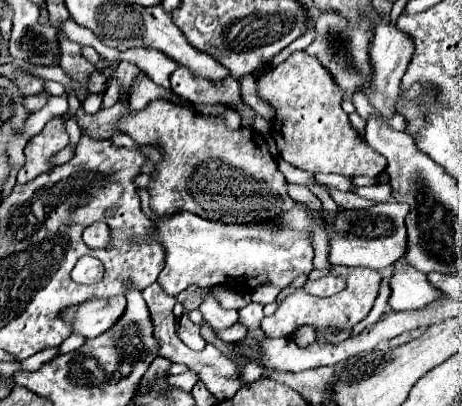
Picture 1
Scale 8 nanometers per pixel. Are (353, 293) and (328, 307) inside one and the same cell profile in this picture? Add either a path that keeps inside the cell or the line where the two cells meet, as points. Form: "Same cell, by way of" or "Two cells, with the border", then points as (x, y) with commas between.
Same cell, by way of (341, 307)

